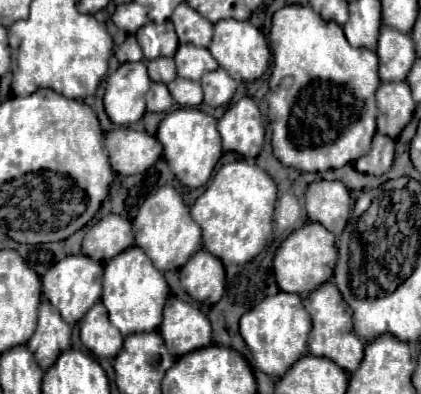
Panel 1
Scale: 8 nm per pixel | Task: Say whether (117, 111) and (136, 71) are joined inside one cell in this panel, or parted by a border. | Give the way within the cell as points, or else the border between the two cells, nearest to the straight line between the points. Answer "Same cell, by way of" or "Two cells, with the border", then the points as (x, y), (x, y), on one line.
Same cell, by way of (122, 101)

